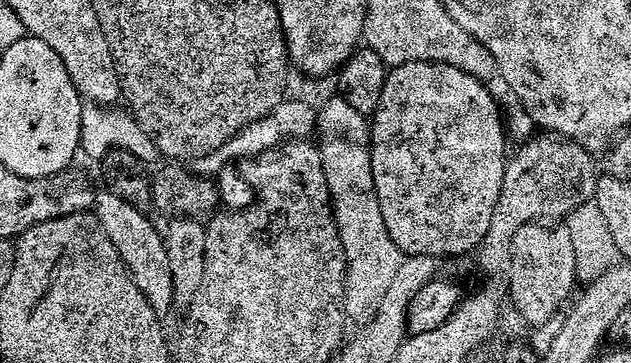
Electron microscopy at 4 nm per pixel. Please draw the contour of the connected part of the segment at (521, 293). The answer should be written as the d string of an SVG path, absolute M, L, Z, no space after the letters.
M536 224L534 226L526 226L521 228L521 232L517 232L517 240L513 244L513 252L515 253L511 257L511 273L509 275L509 298L510 301L515 301L515 310L528 322L531 326L543 326L563 305L568 305L567 297L571 294L571 289L577 286L577 275L575 269L577 268L577 260L575 259L575 245L571 239L571 233L566 228L559 228L559 230L550 230L552 227L547 224Z

